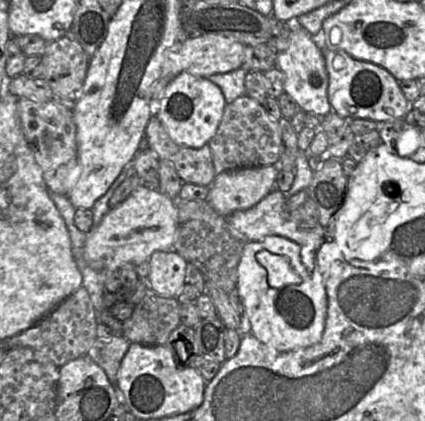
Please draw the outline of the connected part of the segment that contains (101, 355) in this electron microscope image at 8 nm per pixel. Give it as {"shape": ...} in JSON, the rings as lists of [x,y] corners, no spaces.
{"shape":[[[114,336],[110,342],[96,339],[86,356],[101,367],[109,381],[116,386],[120,364],[130,344],[123,336]]]}

